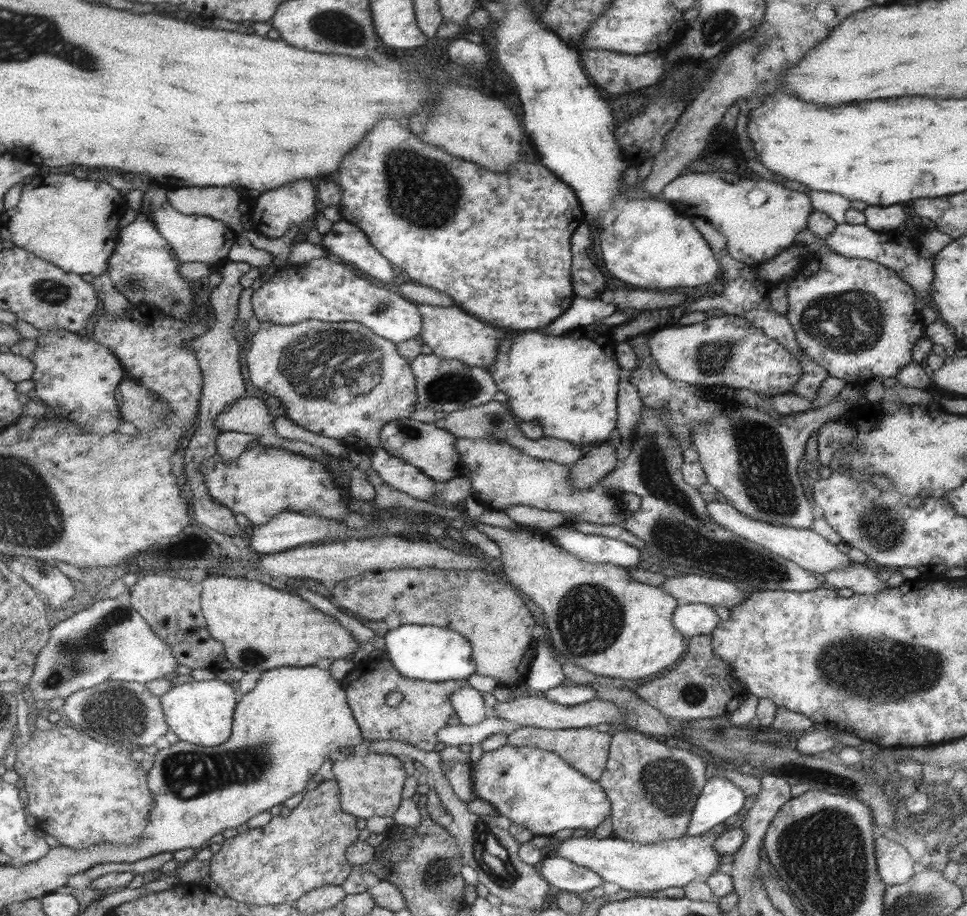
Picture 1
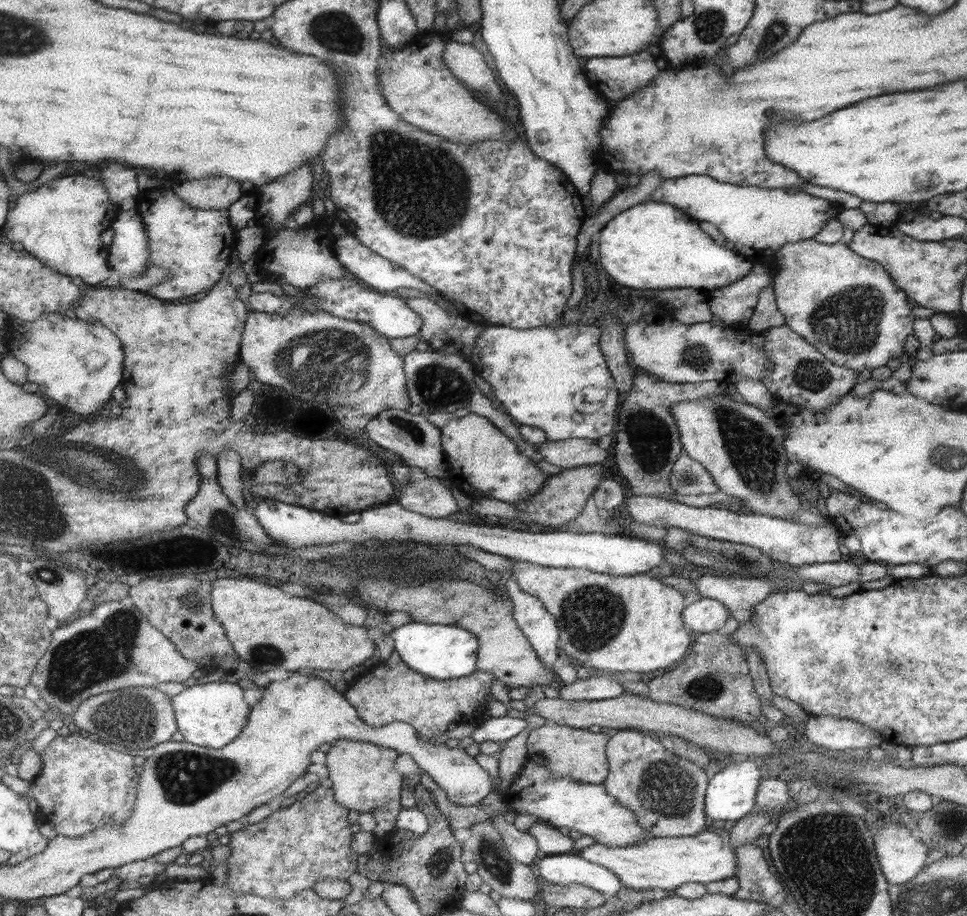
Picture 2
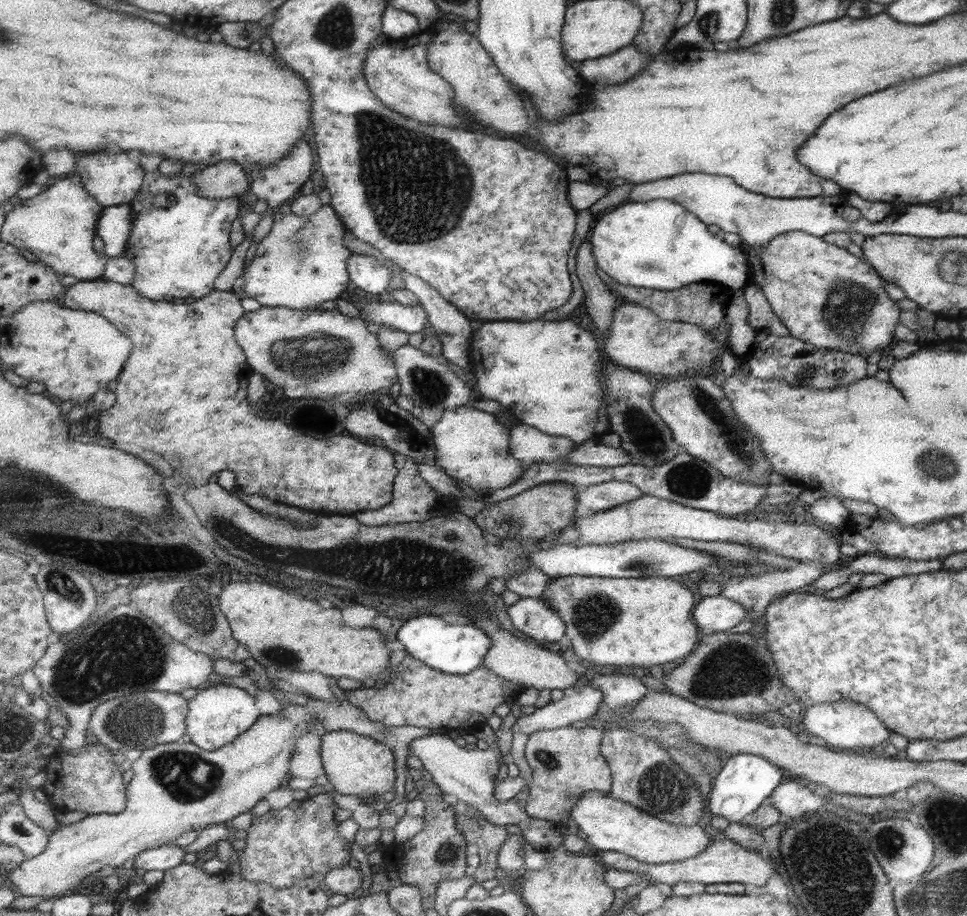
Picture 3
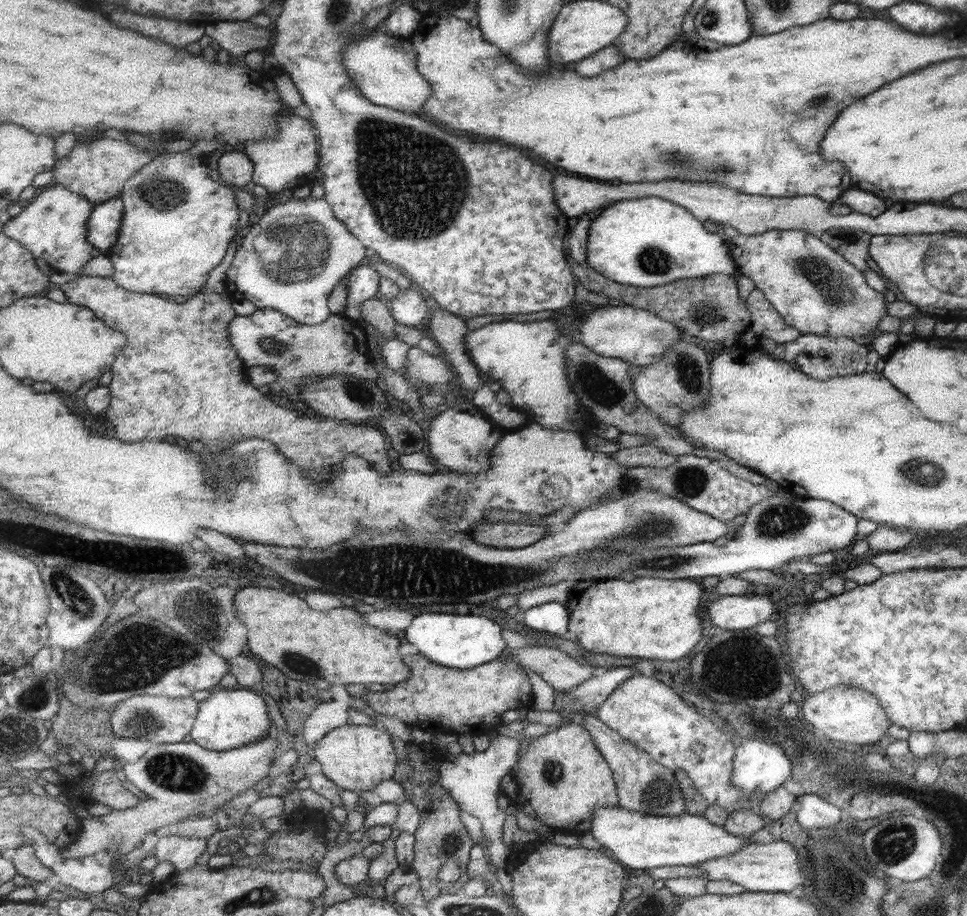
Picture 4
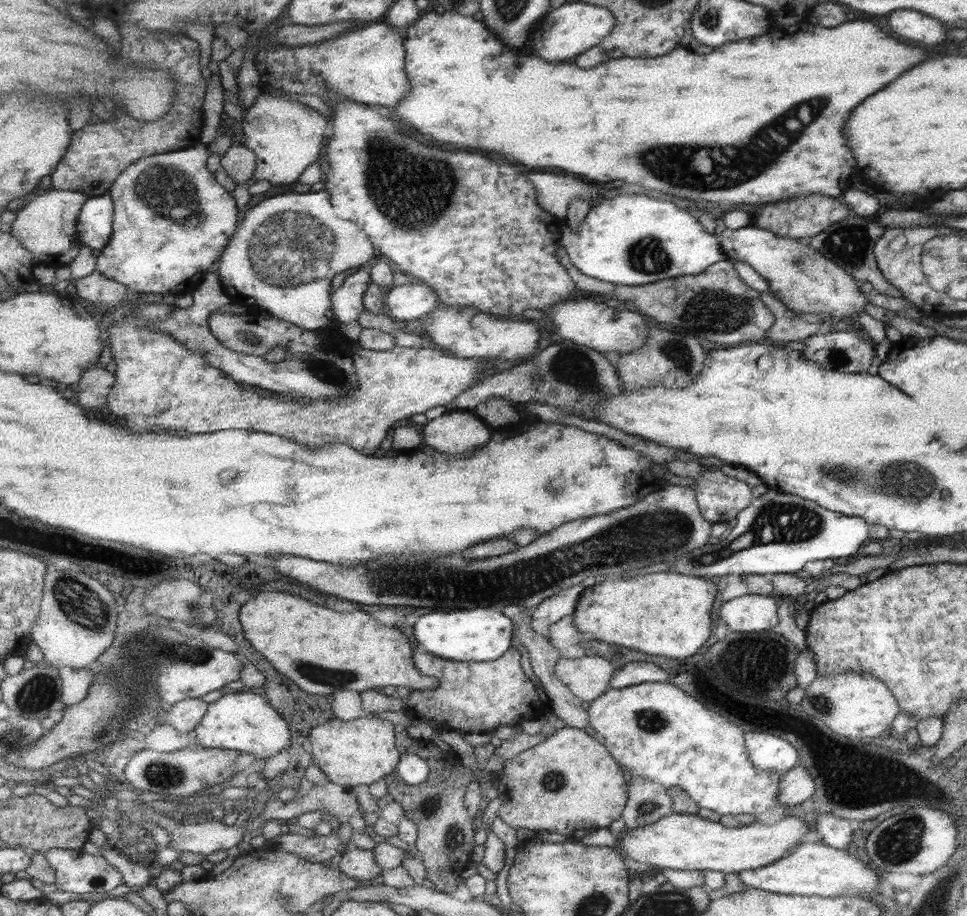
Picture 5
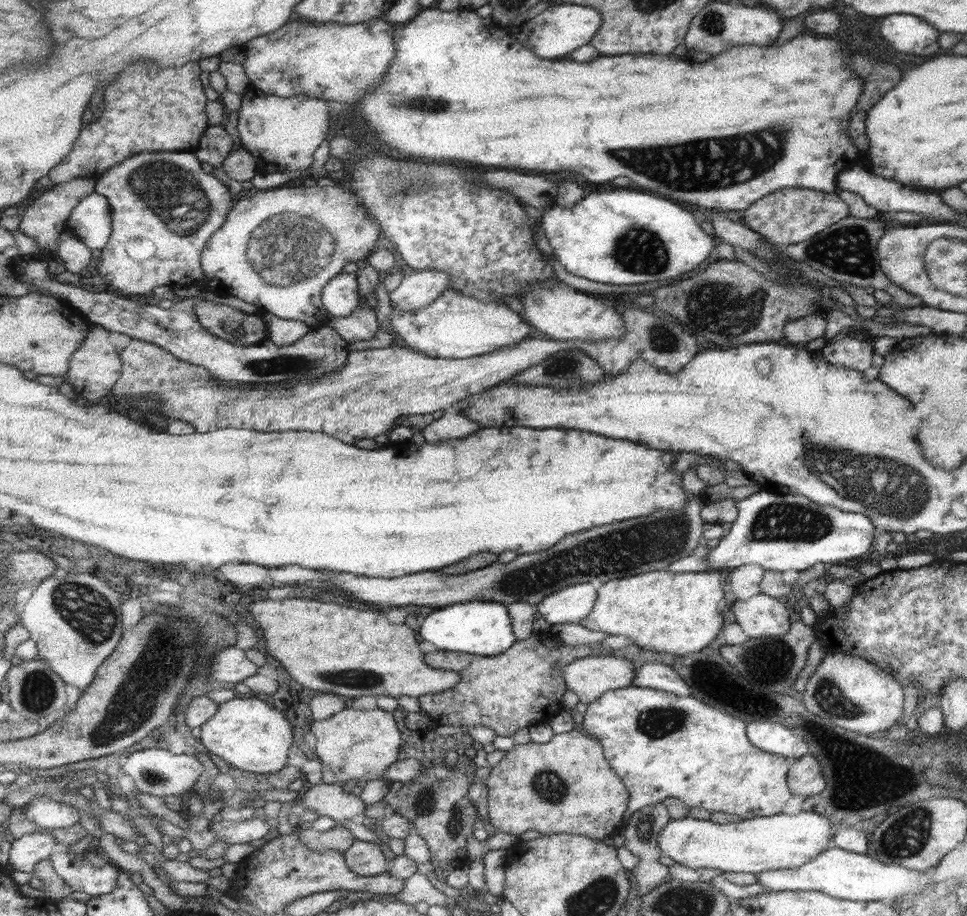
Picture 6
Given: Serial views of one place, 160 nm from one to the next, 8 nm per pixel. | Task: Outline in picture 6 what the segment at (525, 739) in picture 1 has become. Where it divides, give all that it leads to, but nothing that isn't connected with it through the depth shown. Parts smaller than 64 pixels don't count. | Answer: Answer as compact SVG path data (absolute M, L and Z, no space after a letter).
M577 728L571 729L569 732L555 733L549 742L545 744L516 744L508 751L505 751L503 760L491 770L489 777L486 780L486 813L489 815L490 821L498 832L509 833L510 835L527 832L527 830L535 830L542 835L551 835L562 832L563 834L576 834L577 836L589 837L591 840L599 841L604 836L612 837L618 826L621 824L621 818L627 810L628 789L625 788L623 781L618 776L617 772L608 764L607 758L603 756L603 746L600 742L589 740L587 736L579 734Z

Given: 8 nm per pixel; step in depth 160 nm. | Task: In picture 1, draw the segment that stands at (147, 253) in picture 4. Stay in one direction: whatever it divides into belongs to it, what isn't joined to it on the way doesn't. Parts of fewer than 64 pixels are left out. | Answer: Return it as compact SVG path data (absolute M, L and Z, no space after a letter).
M168 202L159 210L150 215L161 234L172 244L176 250L177 258L182 263L201 262L201 264L209 264L212 267L223 267L226 265L227 256L233 248L233 244L237 242L236 231L229 228L220 220L215 220L210 216L187 215L179 212L173 205Z

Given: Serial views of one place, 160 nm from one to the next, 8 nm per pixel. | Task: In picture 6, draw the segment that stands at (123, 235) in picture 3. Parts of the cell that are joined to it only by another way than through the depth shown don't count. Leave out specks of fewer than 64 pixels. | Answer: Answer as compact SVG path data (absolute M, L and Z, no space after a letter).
M97 192L90 194L77 205L68 222L68 228L79 240L90 249L100 251L110 241L113 227L113 213L109 199Z

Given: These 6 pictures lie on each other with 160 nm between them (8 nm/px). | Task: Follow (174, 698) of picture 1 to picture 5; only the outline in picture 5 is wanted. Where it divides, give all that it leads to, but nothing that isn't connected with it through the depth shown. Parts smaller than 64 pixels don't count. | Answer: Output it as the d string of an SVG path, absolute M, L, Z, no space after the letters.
M225 691L220 699L210 703L208 713L194 730L196 738L205 748L225 749L242 754L252 754L256 760L269 760L269 757L289 750L291 729L289 723L272 705L270 699L253 692Z

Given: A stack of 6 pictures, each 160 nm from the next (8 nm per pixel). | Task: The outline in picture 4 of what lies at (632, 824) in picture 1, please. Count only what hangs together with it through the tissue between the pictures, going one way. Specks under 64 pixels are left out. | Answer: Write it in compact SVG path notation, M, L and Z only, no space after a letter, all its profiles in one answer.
M593 713L581 715L583 722L580 725L589 732L596 748L604 757L605 762L608 762L609 769L612 771L619 807L649 813L653 816L671 817L686 812L683 794L673 772L649 758L643 750L637 748L637 745L629 744L618 732L609 728Z

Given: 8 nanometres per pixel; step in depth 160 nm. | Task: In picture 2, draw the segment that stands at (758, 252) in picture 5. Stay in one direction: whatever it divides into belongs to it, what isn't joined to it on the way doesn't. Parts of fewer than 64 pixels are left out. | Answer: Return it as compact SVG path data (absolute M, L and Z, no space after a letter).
M809 238L784 244L773 253L775 268L771 288L776 307L784 316L784 324L805 342L815 347L835 366L843 366L859 373L885 366L891 358L899 358L906 338L912 335L911 308L905 300L905 292L897 287L889 274L877 261L857 256L848 246L840 243L821 244Z

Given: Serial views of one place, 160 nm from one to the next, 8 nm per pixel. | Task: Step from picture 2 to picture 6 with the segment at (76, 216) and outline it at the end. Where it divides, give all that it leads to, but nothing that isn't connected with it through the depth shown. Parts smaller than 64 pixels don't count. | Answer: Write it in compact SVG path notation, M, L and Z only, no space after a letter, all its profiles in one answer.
M77 178L67 184L54 185L53 188L43 193L24 212L20 221L19 230L27 238L33 238L38 244L38 251L35 253L40 258L51 258L49 252L60 252L60 237L69 230L68 222L72 218L73 211L77 205L90 194L96 192L95 178Z

